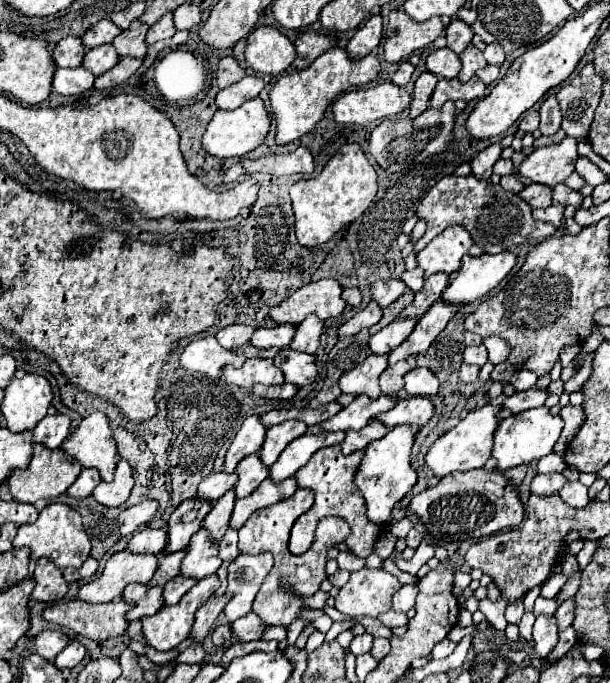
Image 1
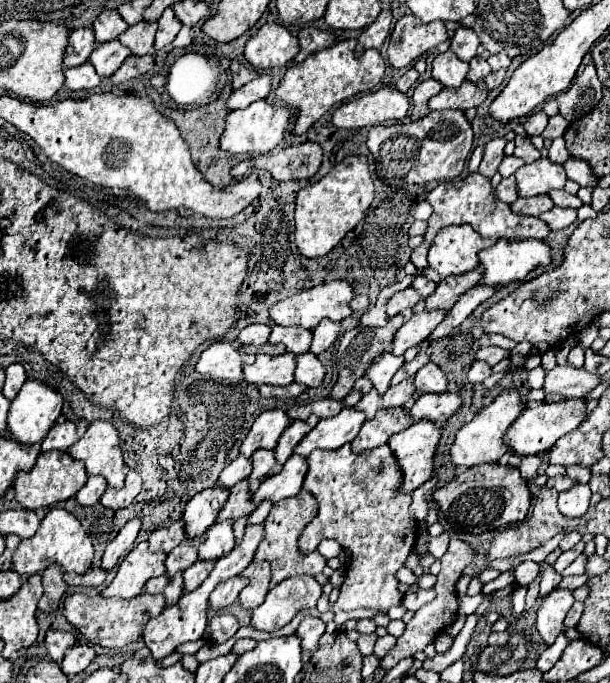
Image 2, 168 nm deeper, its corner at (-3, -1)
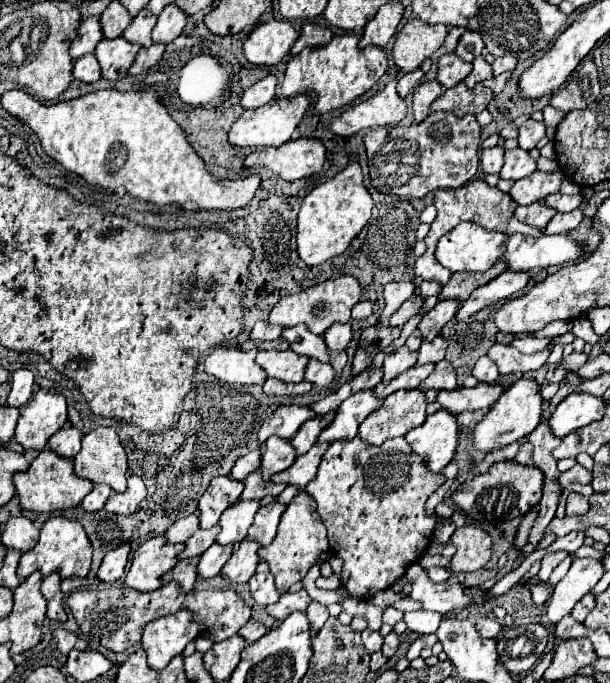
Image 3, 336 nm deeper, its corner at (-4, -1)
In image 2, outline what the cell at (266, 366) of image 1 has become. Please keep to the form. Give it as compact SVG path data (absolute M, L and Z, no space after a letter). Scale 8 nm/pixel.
M284 353L278 357L272 355L256 355L256 361L252 365L244 365L244 379L254 385L290 385L294 381L294 353Z

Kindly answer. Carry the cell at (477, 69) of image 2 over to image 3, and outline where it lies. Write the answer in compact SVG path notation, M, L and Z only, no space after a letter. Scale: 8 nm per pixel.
M479 55L479 57L475 57L475 61L473 61L473 71L471 71L471 75L467 75L465 85L467 85L467 87L475 87L477 83L481 83L481 81L485 81L485 79L489 79L489 77L493 77L491 65L483 59L483 55Z

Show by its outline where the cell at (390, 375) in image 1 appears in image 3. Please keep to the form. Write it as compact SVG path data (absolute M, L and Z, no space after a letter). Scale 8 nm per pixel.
M437 335L433 341L425 341L423 339L423 343L419 347L417 365L425 365L429 361L437 363L437 361L441 361L445 357L445 351L447 351L447 341L441 335Z

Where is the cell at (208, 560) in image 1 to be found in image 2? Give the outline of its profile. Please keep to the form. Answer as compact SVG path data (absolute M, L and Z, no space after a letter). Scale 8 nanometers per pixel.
M232 521L214 523L206 531L206 539L200 543L198 559L200 561L218 561L226 553L234 549L234 533L232 533Z

